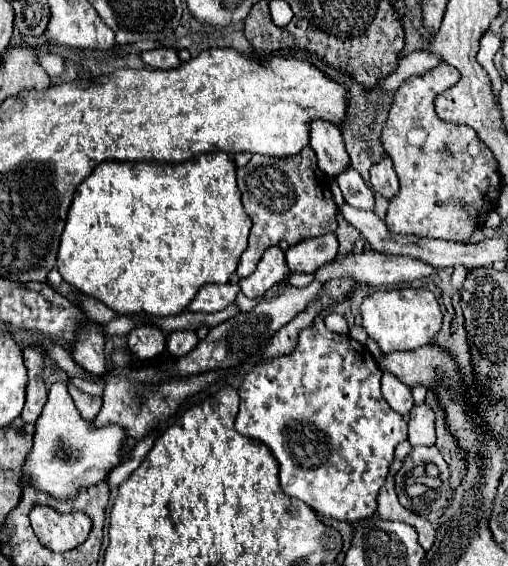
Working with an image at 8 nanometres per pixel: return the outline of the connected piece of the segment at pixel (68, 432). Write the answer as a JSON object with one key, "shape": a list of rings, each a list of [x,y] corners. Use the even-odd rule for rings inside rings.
{"shape":[[[67,381],[53,383],[47,405],[35,427],[33,449],[23,465],[21,481],[31,479],[37,489],[47,491],[55,499],[73,499],[79,487],[89,487],[103,481],[111,469],[121,463],[121,445],[125,435],[121,429],[117,429],[117,425],[93,429],[91,421],[83,421],[67,391]]]}

